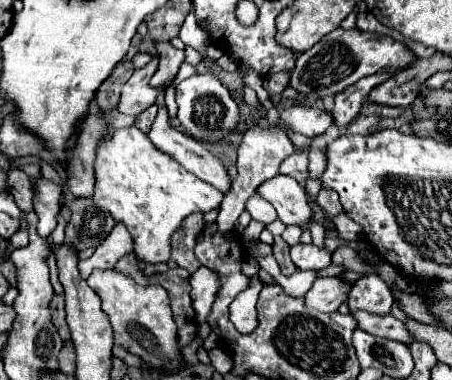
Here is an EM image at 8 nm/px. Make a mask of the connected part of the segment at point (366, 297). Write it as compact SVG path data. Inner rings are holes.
M364 275L352 285L348 297L348 309L354 311L368 311L372 315L390 315L392 313L392 295L388 285L378 275Z

